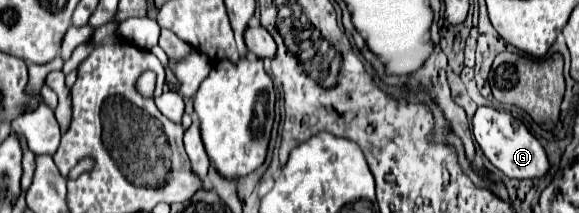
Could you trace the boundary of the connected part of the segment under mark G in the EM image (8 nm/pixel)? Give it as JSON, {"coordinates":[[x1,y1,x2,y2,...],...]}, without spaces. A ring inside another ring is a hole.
{"coordinates":[[491,106,477,108,473,116,473,136,483,150,483,154,489,158,489,162,499,168,509,178,539,178,549,170,549,162,545,156,543,146,539,140,529,134,525,124,519,118,513,118,509,112,499,112]]}

